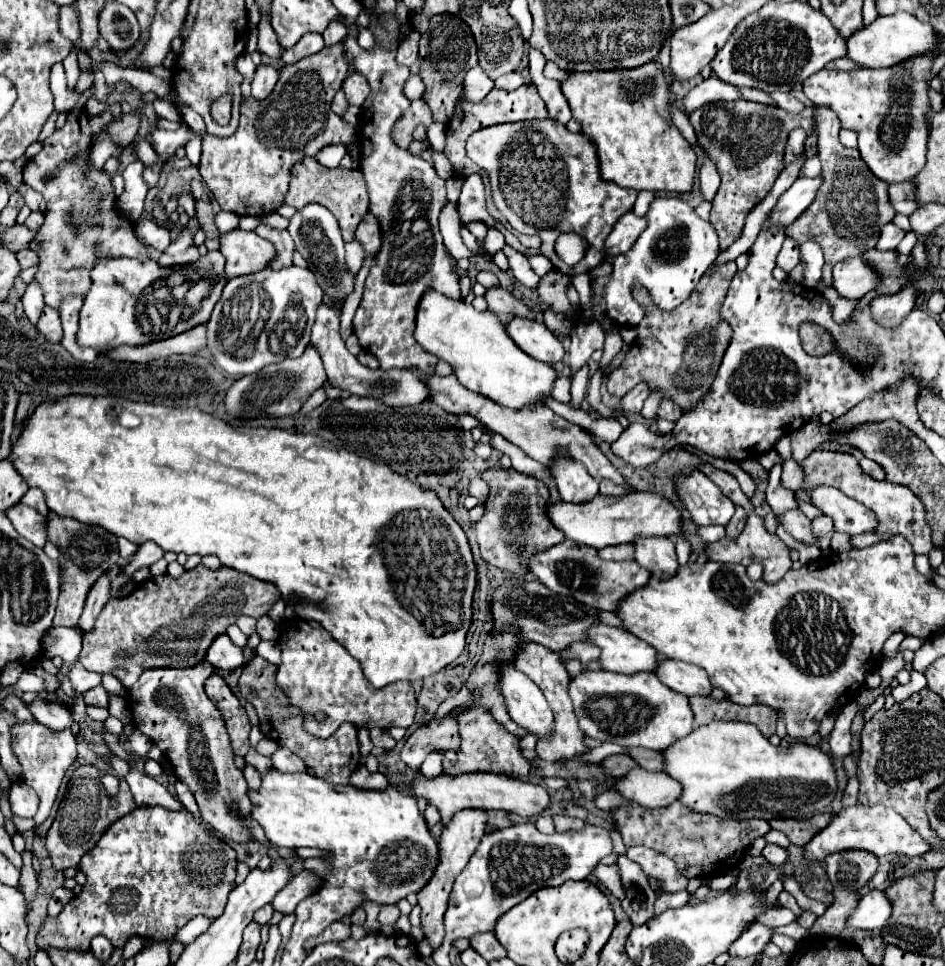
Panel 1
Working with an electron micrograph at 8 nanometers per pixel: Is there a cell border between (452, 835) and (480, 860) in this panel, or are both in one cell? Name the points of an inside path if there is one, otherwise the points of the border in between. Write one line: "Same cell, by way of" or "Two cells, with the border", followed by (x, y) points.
Two cells, with the border (448, 904), (448, 898), (455, 879), (467, 866), (471, 855), (479, 846), (479, 841), (486, 833)

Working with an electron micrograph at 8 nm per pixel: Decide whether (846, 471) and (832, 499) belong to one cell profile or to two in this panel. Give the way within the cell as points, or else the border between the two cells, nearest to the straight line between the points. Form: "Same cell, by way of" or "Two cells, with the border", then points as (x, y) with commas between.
Two cells, with the border (807, 491), (819, 485), (836, 487), (847, 497), (862, 503), (869, 511), (875, 514), (876, 522), (878, 523), (875, 532)

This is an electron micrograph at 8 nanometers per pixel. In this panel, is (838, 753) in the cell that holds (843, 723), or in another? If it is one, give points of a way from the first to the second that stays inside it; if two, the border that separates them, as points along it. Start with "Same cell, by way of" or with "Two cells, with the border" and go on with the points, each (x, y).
Same cell, by way of (837, 738)

